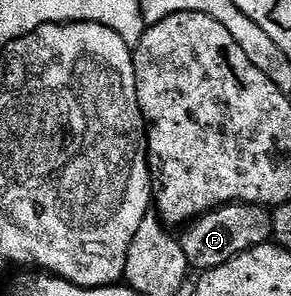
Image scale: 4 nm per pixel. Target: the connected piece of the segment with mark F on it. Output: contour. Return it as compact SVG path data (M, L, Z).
M222 205L188 222L183 226L178 240L193 270L207 271L222 267L222 263L230 263L230 259L272 241L272 214L263 205Z

